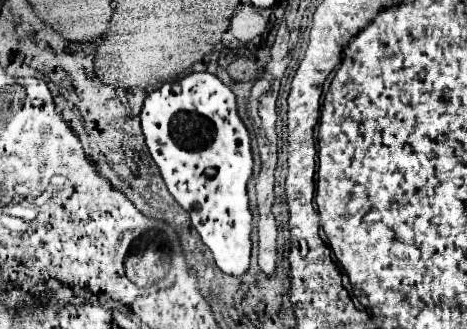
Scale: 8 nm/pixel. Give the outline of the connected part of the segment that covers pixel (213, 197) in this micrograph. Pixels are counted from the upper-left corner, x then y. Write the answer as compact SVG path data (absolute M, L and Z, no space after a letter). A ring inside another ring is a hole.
M191 73L175 83L165 83L147 97L141 111L141 127L149 153L157 163L169 193L189 213L193 227L211 249L217 267L233 277L243 277L249 271L251 261L253 213L249 207L247 183L253 175L253 151L251 135L237 113L235 93L211 73Z

